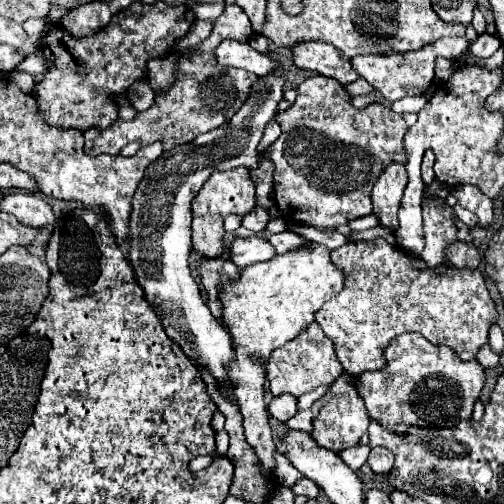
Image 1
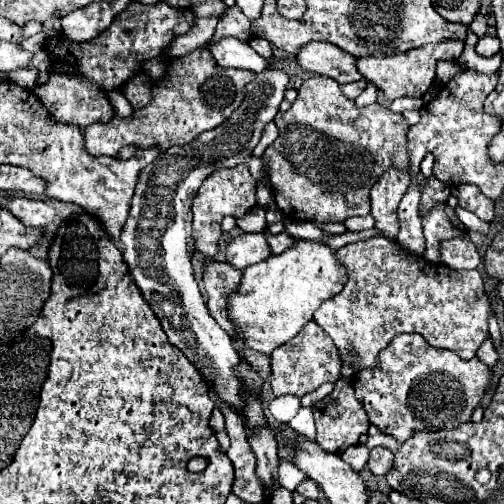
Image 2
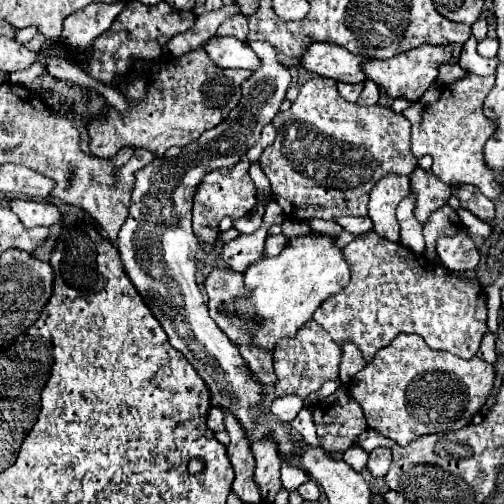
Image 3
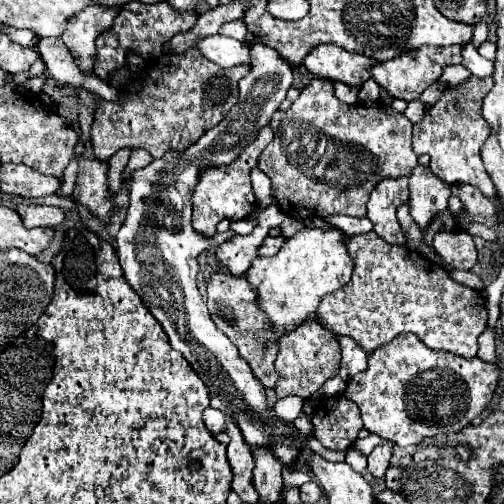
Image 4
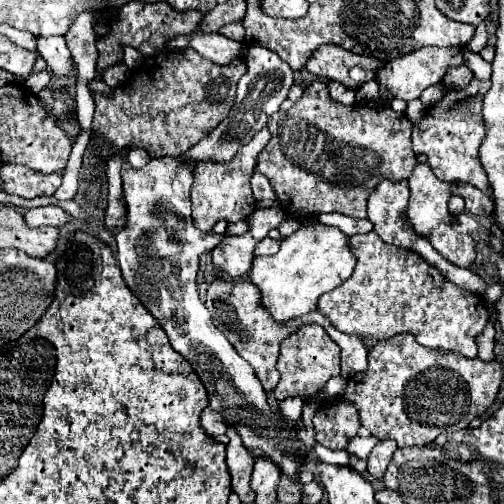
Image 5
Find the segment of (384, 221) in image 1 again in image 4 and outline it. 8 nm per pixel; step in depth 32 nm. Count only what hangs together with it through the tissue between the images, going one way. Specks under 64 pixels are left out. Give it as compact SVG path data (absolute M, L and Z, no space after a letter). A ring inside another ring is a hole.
M384 178L376 184L376 188L370 194L368 200L368 218L374 224L374 232L378 236L382 236L386 242L390 244L404 244L404 234L402 228L398 224L396 218L396 208L408 200L408 178L400 178L400 180L392 180L392 178Z

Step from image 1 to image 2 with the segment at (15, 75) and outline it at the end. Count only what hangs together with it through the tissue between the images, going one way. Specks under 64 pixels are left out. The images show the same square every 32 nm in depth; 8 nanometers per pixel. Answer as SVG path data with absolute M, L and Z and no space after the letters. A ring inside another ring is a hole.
M18 69L8 74L9 80L25 90L32 90L35 86L38 71L36 69Z

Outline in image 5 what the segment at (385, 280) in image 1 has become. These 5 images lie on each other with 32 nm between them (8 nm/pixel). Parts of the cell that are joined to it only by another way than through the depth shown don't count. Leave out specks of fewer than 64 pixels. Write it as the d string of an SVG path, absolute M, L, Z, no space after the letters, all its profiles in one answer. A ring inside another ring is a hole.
M376 232L352 236L350 248L356 256L354 274L318 302L318 310L328 316L336 330L362 338L366 348L376 346L380 340L390 340L396 334L412 332L428 348L458 352L466 358L476 356L476 336L488 322L482 296L448 282L420 254L390 246Z

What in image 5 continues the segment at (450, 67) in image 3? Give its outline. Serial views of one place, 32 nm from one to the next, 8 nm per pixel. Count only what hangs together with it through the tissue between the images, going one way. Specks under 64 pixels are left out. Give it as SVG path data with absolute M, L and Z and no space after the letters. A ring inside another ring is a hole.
M460 64L456 68L448 68L448 72L442 78L442 84L446 88L460 88L460 86L466 86L468 80L472 80L472 76L474 74L464 64Z

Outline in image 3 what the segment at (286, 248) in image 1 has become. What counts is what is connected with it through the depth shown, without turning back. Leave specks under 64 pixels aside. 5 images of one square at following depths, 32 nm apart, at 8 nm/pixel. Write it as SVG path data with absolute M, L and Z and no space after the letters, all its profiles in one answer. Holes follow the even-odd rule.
M278 234L278 236L268 236L266 238L266 256L276 256L282 252L282 248L288 244L288 238L284 234Z

